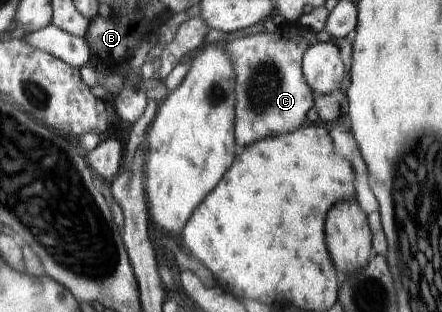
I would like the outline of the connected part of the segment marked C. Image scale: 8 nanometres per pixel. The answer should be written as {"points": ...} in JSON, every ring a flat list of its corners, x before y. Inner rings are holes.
{"points":[[299,20,284,22,276,26,275,31,258,32,253,35,226,41,221,50,228,55,234,67,234,99,235,102,235,131,236,151,248,147,254,141,260,141,264,137,276,137,278,133,292,133,307,120,307,113,314,106,315,97,307,84,305,84,302,72,302,59,308,47,318,43,317,35]]}

